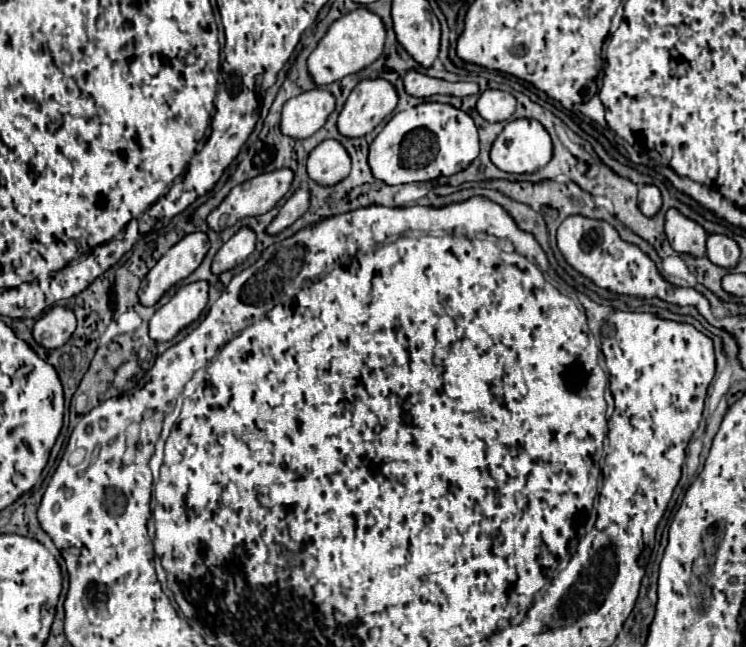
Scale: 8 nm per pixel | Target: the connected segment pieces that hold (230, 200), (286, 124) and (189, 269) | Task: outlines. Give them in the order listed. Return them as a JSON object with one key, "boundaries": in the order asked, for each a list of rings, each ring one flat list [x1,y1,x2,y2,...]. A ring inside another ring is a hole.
{"boundaries":[[[282,168,282,170,268,172,268,174,260,174,260,176,252,178,252,180,246,180,246,182,240,184,240,186,234,186,234,188,230,190,230,194,224,198,224,202,222,202,216,210,212,210,212,212,208,214,208,218,206,218,208,226,210,226,214,232,220,232,220,230,228,228,228,226,234,226,234,224,236,224,238,220,242,220,242,218,266,214,266,212,272,210,272,208,278,204,278,200,290,190,292,178,294,178,294,174,292,174,290,170,286,170,286,168]],[[324,88,308,90,290,98,282,110,282,134,290,138,310,138,318,132,334,112,334,96]],[[192,232,172,246,140,284,138,298,144,306,154,306,166,290,188,278,204,260,210,244,206,234]]]}

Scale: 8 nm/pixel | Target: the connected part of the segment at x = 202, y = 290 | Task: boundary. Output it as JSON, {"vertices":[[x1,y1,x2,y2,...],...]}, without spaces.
{"vertices":[[194,282,182,286,176,296,156,310,150,320,150,338,156,342,170,342,182,328,196,322,208,304,208,284]]}

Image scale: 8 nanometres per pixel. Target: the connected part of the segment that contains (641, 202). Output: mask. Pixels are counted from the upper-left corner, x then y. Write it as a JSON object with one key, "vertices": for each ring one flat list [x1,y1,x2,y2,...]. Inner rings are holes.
{"vertices":[[640,186,638,190,638,208,644,216,652,218,658,214,662,206,662,198,660,198,660,190,656,186]]}

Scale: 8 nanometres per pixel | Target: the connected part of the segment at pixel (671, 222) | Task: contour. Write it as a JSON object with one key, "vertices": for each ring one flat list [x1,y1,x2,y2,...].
{"vertices":[[678,210,666,212,666,236,670,246,680,254,692,254,696,258,706,256,706,232,696,222,688,220]]}

